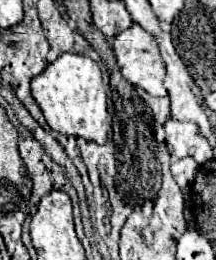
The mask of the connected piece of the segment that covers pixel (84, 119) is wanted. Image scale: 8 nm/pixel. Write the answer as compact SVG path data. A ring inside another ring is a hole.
M63 53L57 61L47 65L45 71L31 79L31 91L53 131L95 141L99 145L107 141L111 131L111 117L107 113L107 89L103 85L101 69L93 59L75 53Z

